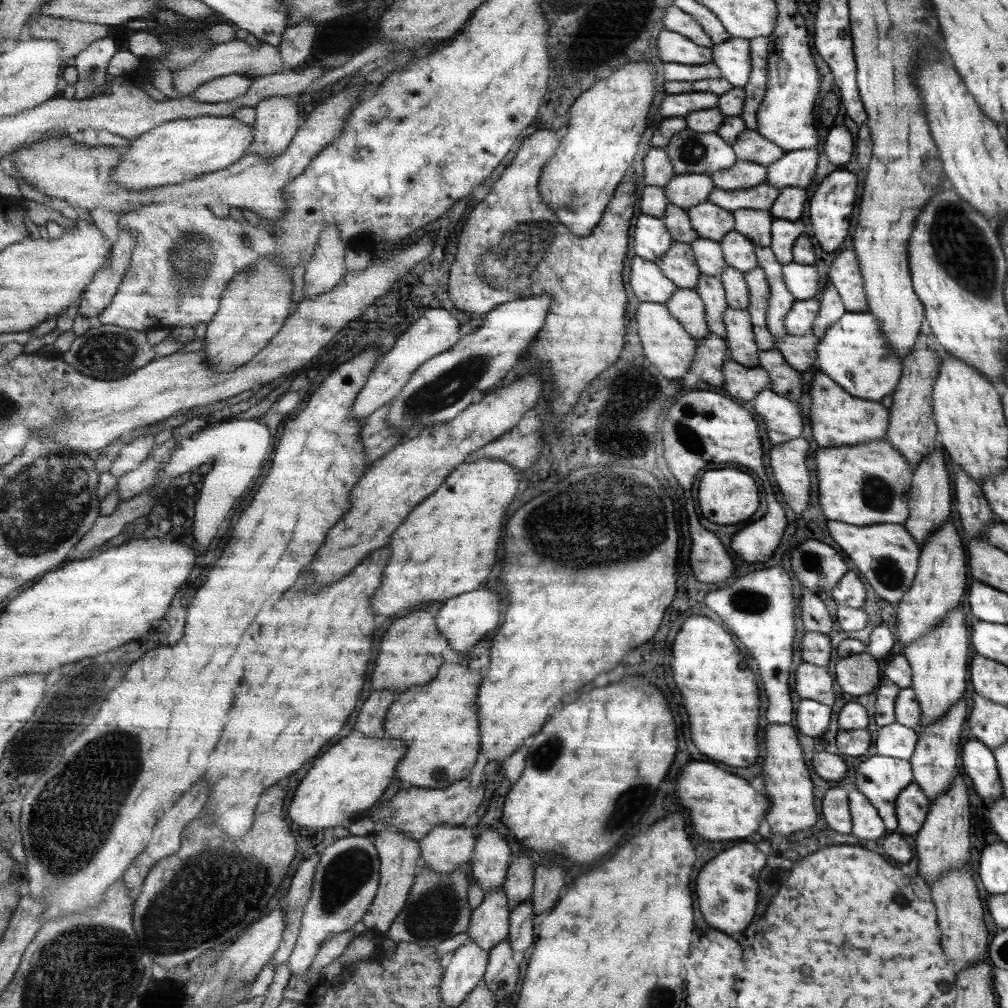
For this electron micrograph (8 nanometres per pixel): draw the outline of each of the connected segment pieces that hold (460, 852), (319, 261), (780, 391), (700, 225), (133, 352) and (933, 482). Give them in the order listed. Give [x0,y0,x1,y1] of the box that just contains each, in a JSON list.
[[418,825,475,873],[305,226,348,299],[759,349,801,401],[685,200,734,243],[61,324,157,381],[903,450,951,546]]

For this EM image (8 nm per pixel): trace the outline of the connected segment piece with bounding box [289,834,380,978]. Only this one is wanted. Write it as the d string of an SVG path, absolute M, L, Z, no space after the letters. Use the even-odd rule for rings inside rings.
M349 834L324 849L317 865L313 896L306 906L298 944L290 958L291 974L306 976L325 940L349 932L359 920L364 920L376 899L379 877L380 860L373 837Z

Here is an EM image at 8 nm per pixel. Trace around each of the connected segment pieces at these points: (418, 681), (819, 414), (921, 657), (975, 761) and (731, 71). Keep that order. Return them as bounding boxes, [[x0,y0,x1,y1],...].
[[373,609,447,694],[807,370,888,449],[901,606,969,731],[961,736,1003,805],[710,38,751,87]]

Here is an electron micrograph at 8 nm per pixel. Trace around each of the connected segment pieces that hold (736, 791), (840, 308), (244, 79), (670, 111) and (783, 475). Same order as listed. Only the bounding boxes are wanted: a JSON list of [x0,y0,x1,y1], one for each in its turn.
[[675,762,769,840],[812,283,845,339],[193,74,254,103],[659,92,718,118],[769,436,809,512]]

